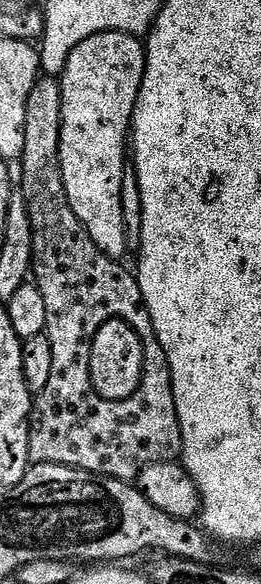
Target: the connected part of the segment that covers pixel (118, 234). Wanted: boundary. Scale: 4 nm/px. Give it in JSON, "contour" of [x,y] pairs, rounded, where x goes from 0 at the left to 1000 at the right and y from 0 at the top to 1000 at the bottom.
{"contour":[[[372,53],[341,58],[268,91],[268,98],[245,106],[238,127],[226,130],[230,144],[230,295],[238,310],[253,324],[253,337],[276,363],[299,372],[299,378],[318,385],[337,399],[337,408],[352,411],[356,425],[379,435],[433,445],[460,447],[460,442],[490,430],[490,402],[475,397],[475,348],[460,342],[460,332],[475,327],[475,259],[483,265],[483,229],[490,217],[483,212],[483,176],[475,183],[475,154],[490,147],[510,147],[506,120],[533,116],[548,106],[548,75],[517,67],[517,58],[490,53]]]}

